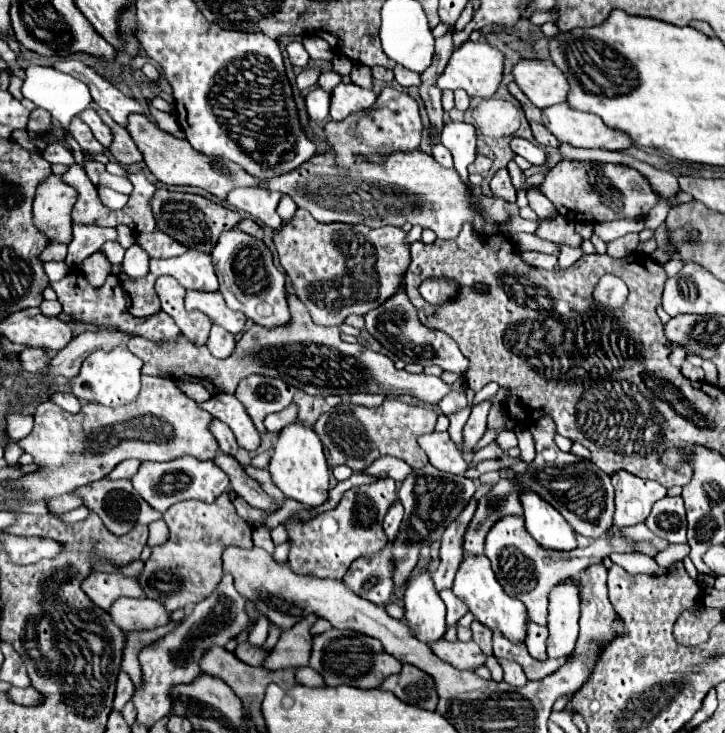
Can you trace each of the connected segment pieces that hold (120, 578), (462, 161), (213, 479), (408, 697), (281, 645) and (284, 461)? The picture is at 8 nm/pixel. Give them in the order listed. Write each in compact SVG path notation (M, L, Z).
M92 572L82 582L82 590L102 610L108 610L114 604L114 600L118 600L122 596L130 596L130 598L144 596L136 578L130 578L130 576L124 576L118 572Z
M448 122L440 132L440 142L452 152L454 168L468 182L468 166L476 158L476 128L466 122Z
M190 456L172 462L142 462L140 470L130 478L136 492L158 512L166 512L172 504L182 500L202 500L212 504L222 492L229 488L228 476L214 462L200 462Z
M404 664L400 674L388 676L384 680L384 684L380 686L380 690L392 692L402 702L420 706L424 710L434 710L438 704L434 680L426 672L422 672L410 664Z
M304 618L294 628L284 630L280 634L278 644L268 654L268 660L264 660L262 668L280 670L280 668L300 668L300 666L308 666L310 652L312 652L310 626L312 624L308 624L308 618Z
M292 422L286 428L282 428L276 444L274 454L268 466L268 472L272 476L272 482L276 488L282 490L286 498L292 498L304 506L322 506L328 500L328 464L322 452L322 442L316 436L316 432L310 426L304 426L300 422Z

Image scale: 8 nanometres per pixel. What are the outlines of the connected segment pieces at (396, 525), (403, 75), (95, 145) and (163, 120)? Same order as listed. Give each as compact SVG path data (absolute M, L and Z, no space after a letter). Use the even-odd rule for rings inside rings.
M398 502L398 504L394 504L394 506L388 510L388 514L386 514L386 518L384 518L384 532L386 532L388 540L396 538L396 532L400 530L400 522L402 522L402 504Z
M400 64L394 68L394 80L396 80L400 86L404 86L404 88L408 88L408 86L418 86L418 84L420 84L420 76L418 76L416 72L406 70L406 68L400 66Z
M74 116L74 118L72 118L72 122L70 122L70 126L68 126L68 132L76 138L76 142L78 142L84 150L88 150L88 152L92 152L92 154L102 154L102 150L104 150L102 144L92 136L88 124L84 124L84 122L80 120L80 116Z
M150 108L150 112L152 112L152 116L156 118L156 124L158 124L162 130L166 130L168 134L172 134L172 136L176 136L176 138L184 138L182 128L178 126L178 122L176 122L176 118L174 118L172 114L166 114L166 112L154 110L154 108Z

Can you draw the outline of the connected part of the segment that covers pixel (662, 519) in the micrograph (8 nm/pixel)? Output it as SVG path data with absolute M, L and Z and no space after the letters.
M662 498L654 504L646 526L662 540L670 544L686 544L686 510L684 500L678 498Z

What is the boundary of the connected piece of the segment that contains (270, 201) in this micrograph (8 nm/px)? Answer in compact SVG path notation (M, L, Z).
M236 188L232 194L228 194L228 202L236 208L242 210L258 220L262 220L270 228L280 228L282 220L276 214L276 206L280 202L282 194L272 194L266 190L256 190L256 188Z

